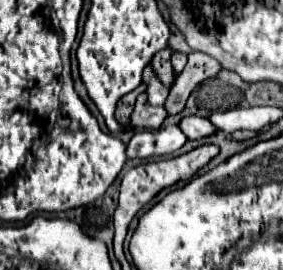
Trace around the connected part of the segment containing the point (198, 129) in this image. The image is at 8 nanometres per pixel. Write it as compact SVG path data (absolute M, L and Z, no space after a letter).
M187 116L179 122L179 126L183 128L183 132L189 140L199 140L203 136L217 132L217 128L213 124L209 124L207 118L199 118L199 116Z

